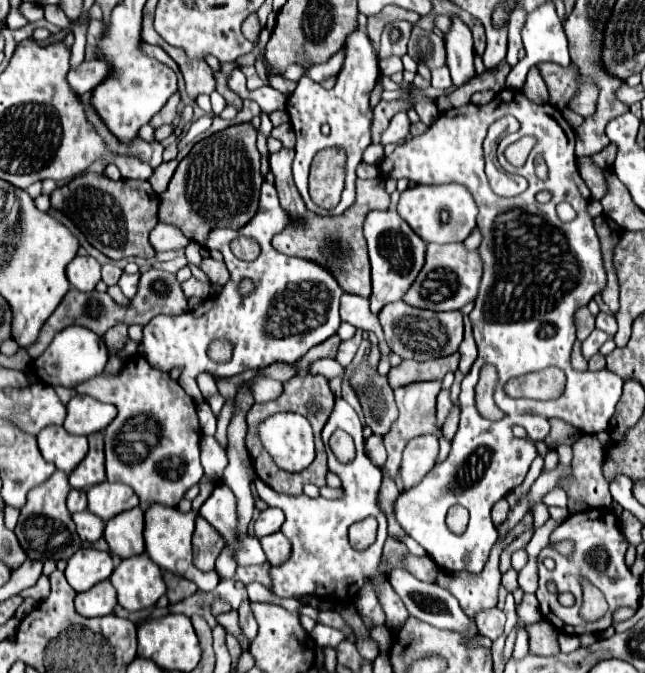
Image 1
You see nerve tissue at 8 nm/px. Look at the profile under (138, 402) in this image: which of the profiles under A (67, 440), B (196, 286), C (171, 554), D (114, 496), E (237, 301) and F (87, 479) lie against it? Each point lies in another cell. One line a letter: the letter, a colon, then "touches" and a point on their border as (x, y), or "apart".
A: apart
B: apart
C: touches (164, 504)
D: touches (126, 485)
E: touches (150, 364)
F: touches (104, 456)

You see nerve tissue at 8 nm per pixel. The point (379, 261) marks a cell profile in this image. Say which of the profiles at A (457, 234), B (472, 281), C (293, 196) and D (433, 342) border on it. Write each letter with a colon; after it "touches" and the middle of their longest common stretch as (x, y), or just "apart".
A: touches (410, 226)
B: touches (419, 273)
C: touches (366, 246)
D: touches (388, 304)

